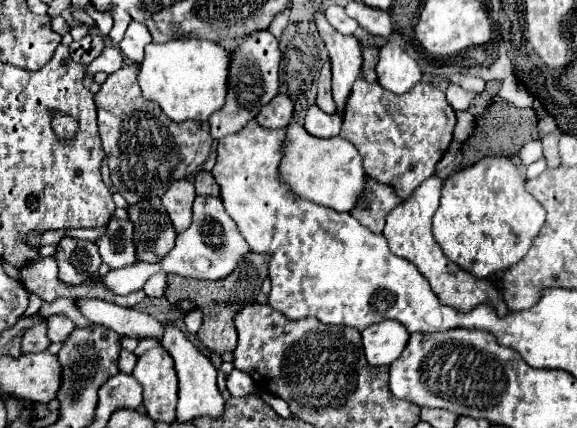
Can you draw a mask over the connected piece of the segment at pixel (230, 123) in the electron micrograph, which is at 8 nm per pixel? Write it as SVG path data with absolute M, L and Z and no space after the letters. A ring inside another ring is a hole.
M270 31L250 33L242 37L238 51L230 51L230 79L228 79L226 103L208 119L210 133L214 139L240 131L250 119L256 117L256 113L260 113L260 109L266 103L270 103L278 95L280 61L282 61L282 51L278 39Z

